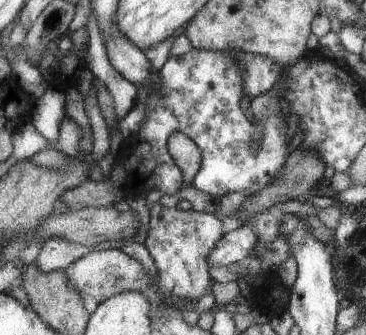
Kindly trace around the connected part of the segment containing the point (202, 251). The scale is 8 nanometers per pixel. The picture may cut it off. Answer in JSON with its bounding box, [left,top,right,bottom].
[142,201,222,304]

